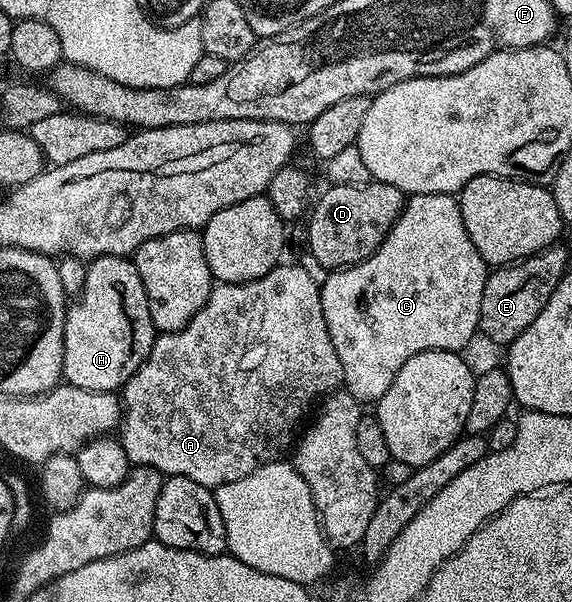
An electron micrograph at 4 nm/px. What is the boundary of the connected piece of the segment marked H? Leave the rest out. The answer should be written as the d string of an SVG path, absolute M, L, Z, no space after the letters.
M130 257L93 258L86 266L84 288L66 311L66 322L64 323L64 355L62 356L62 375L65 384L75 385L84 391L100 391L101 393L113 393L121 390L126 382L129 381L131 375L146 361L146 357L154 346L155 336L156 330L152 323L152 315L148 311L148 295L144 291L144 283L140 279L140 271L136 271L133 260Z

